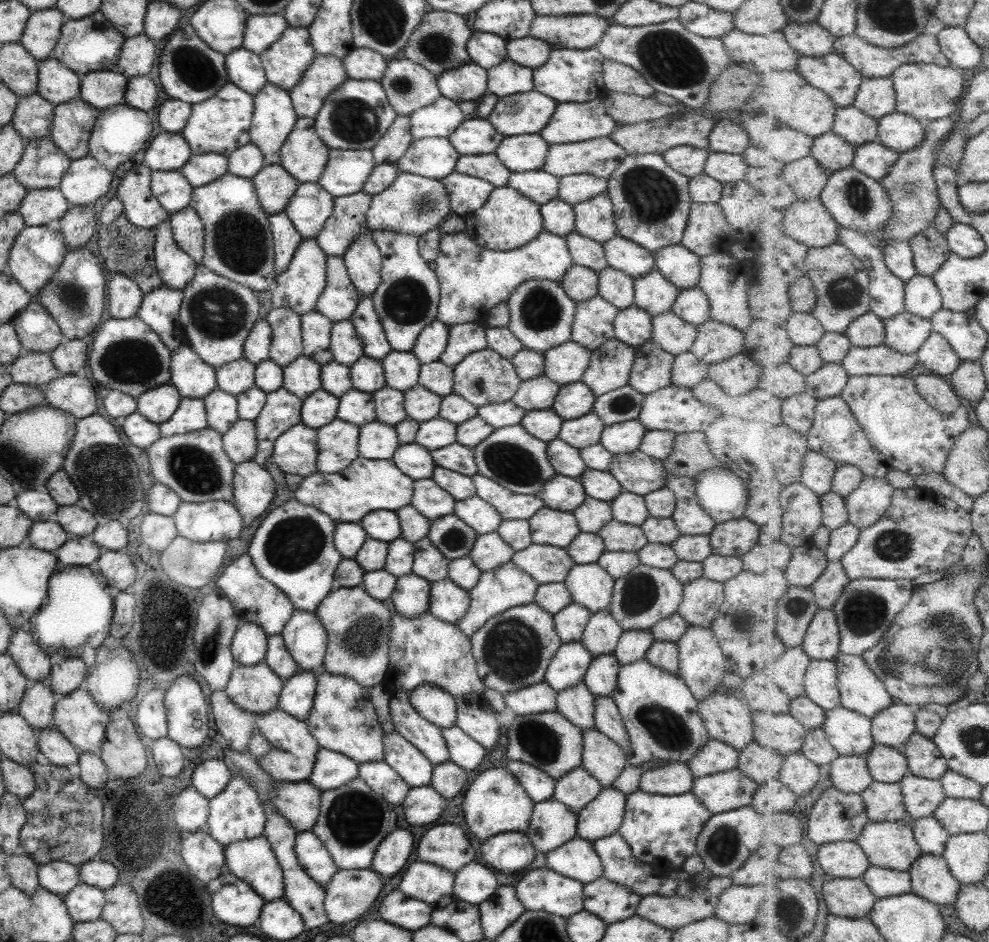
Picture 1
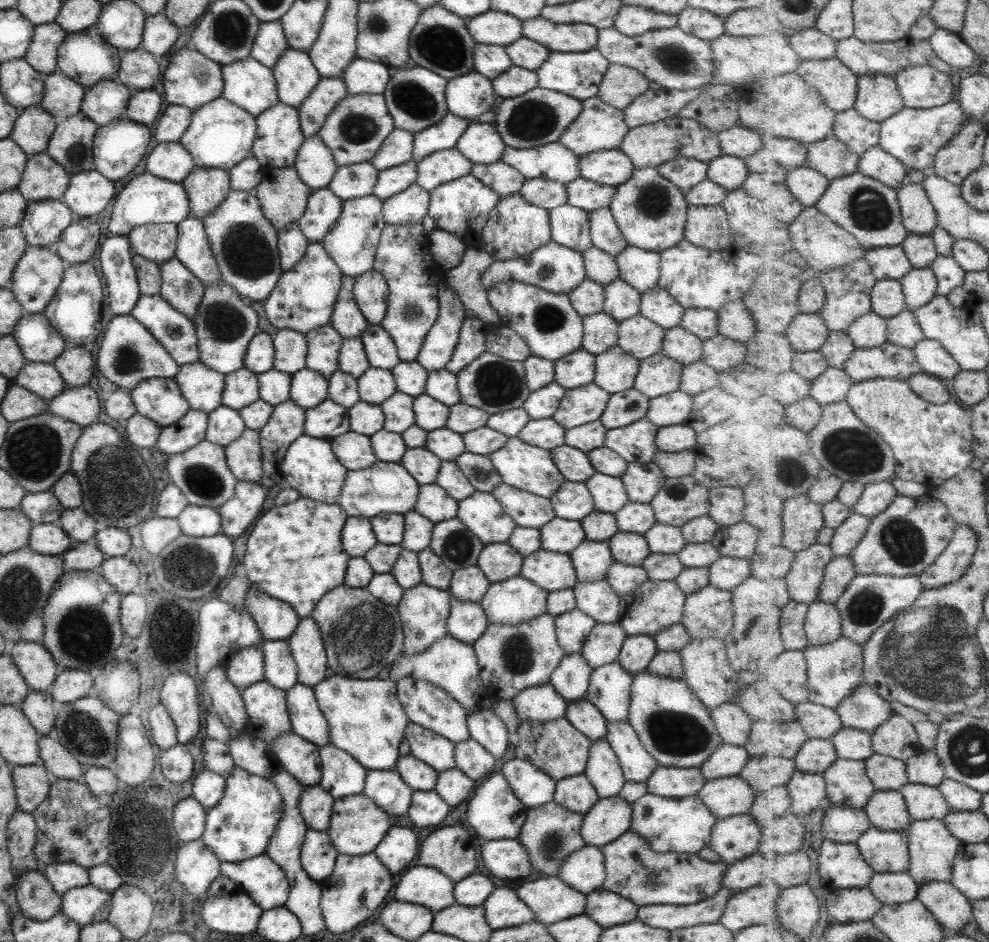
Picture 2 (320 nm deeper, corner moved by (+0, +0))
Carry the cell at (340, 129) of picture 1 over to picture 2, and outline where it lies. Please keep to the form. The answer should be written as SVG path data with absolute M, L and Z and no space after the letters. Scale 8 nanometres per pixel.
M346 94L327 115L317 135L331 151L335 165L347 167L370 161L393 129L392 118L381 94Z

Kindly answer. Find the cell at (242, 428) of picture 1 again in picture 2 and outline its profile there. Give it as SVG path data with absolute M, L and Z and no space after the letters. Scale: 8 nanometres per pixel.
M245 429L239 438L224 447L224 455L228 469L238 481L260 484L264 472L257 430Z

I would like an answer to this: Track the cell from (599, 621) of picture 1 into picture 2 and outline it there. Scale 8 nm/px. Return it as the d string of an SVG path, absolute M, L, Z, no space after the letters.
M595 623L579 654L592 670L609 665L617 661L625 638L620 624Z

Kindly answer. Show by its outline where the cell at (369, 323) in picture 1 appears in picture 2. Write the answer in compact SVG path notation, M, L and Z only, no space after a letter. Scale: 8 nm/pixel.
M368 324L359 338L369 367L390 371L396 364L399 364L400 360L396 355L394 342L380 325Z

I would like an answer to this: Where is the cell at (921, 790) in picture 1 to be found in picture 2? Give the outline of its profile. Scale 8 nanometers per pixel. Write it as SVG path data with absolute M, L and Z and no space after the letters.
M909 782L900 790L906 798L908 811L913 820L944 818L952 811L942 791L933 786Z

